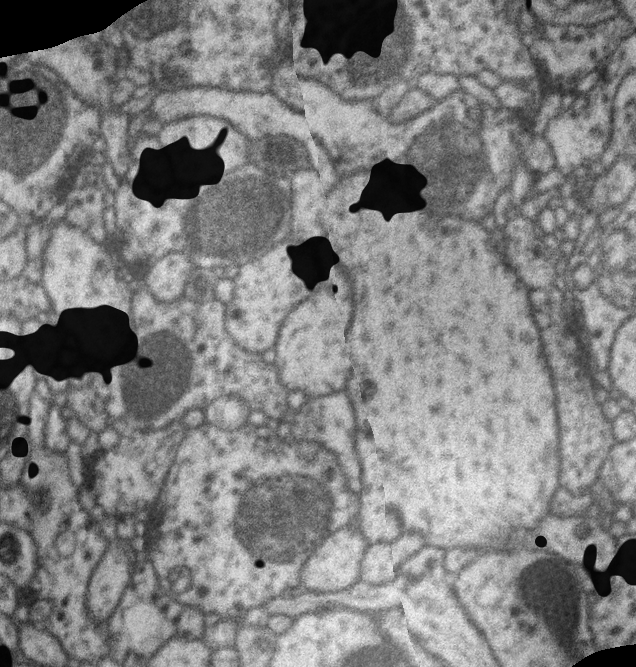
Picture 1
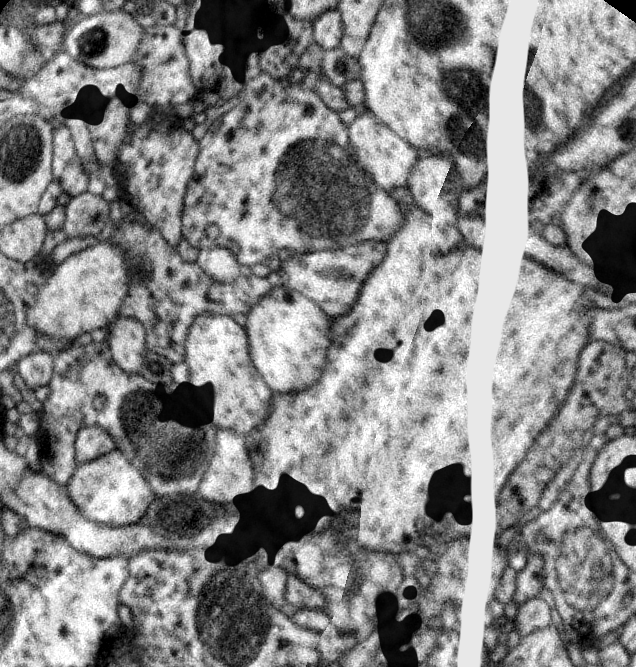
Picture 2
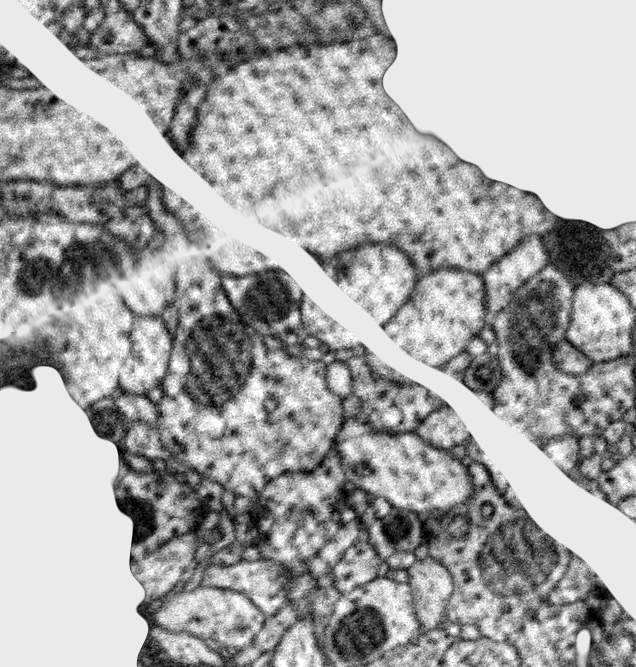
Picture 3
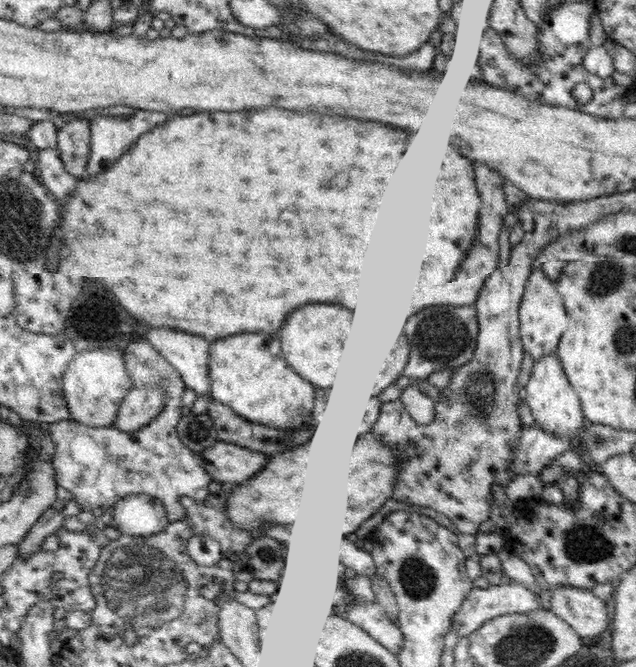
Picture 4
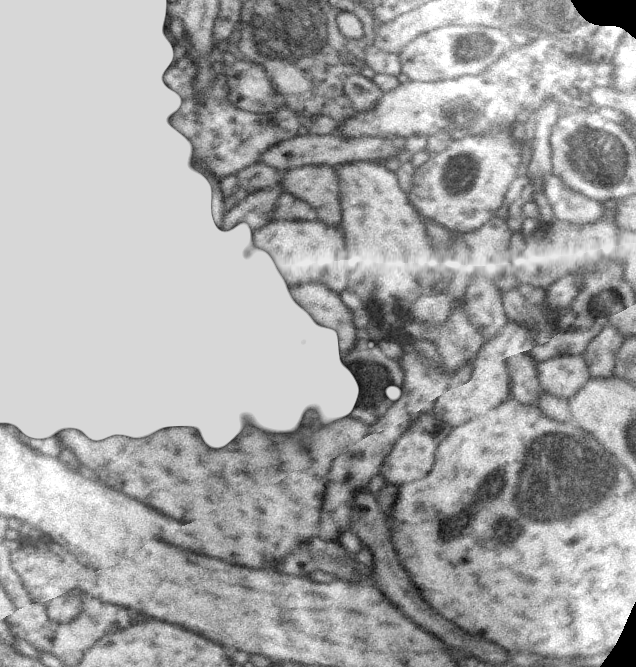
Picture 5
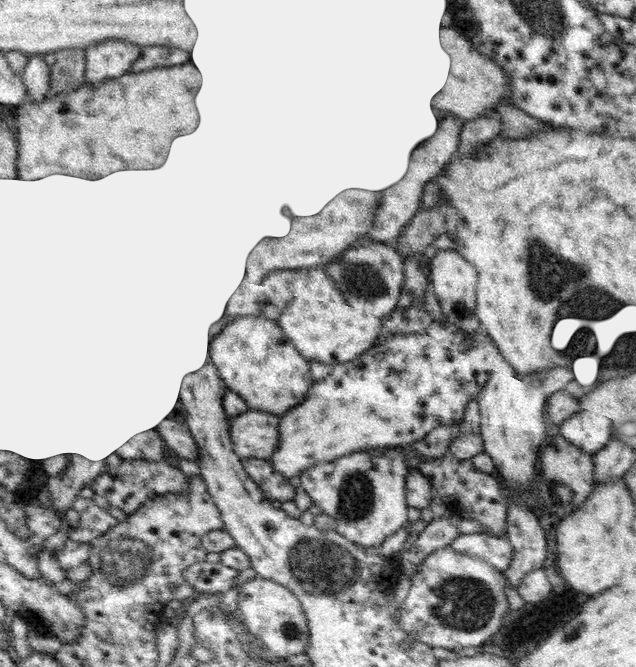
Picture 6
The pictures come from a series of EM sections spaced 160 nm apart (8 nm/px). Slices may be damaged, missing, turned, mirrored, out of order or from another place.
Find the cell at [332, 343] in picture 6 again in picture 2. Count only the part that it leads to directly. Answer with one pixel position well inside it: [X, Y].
[288, 329]

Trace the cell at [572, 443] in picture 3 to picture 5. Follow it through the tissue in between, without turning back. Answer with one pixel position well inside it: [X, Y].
[250, 88]

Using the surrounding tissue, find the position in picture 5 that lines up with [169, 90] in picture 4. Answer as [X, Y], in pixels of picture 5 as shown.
[63, 484]

